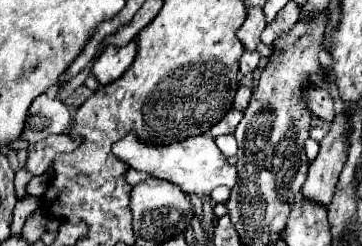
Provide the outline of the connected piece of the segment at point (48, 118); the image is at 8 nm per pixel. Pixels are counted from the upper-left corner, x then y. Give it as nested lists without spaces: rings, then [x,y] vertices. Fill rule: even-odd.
[[[40,95],[34,99],[34,103],[28,109],[28,117],[20,139],[28,143],[36,143],[40,139],[46,139],[52,133],[54,135],[66,133],[68,129],[70,129],[68,107],[56,97]]]

